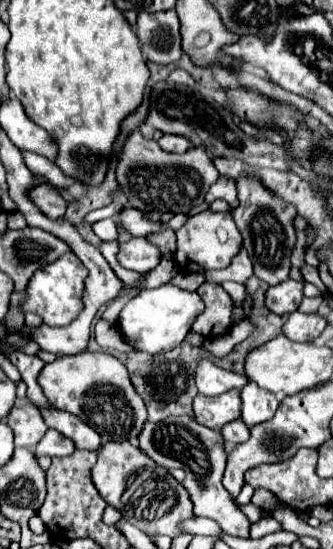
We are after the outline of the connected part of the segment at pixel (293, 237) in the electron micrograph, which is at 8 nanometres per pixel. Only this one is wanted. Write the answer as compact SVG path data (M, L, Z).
M249 173L237 177L237 191L239 191L239 207L231 215L235 219L237 229L243 235L243 247L247 249L253 261L255 275L269 285L279 285L281 281L289 279L291 271L291 253L297 243L297 231L295 231L297 209L295 205L283 201L279 195L267 189L259 177Z

